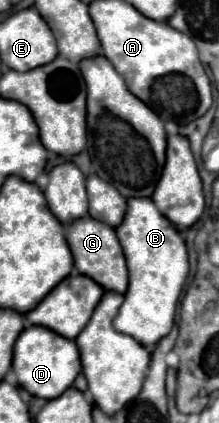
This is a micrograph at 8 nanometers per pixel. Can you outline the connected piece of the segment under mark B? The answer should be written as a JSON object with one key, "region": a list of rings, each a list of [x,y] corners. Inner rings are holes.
{"region":[[[130,197],[124,221],[116,227],[118,241],[124,249],[130,285],[124,303],[114,317],[114,329],[134,337],[144,347],[154,345],[170,333],[178,297],[188,279],[188,251],[182,233],[156,209],[150,197]]]}

